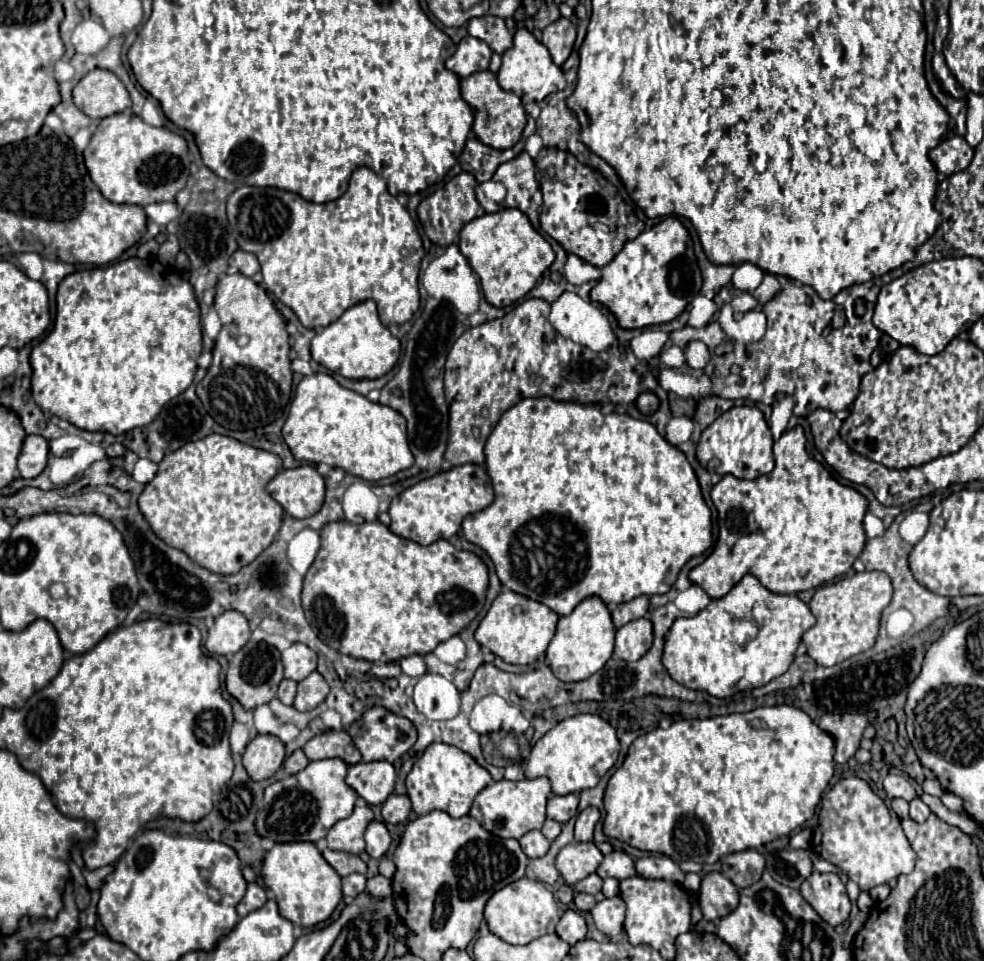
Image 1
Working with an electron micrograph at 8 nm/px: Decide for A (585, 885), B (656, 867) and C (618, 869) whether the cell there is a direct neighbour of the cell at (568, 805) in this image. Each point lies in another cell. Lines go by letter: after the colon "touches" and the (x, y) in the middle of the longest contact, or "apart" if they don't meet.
A: apart
B: apart
C: apart

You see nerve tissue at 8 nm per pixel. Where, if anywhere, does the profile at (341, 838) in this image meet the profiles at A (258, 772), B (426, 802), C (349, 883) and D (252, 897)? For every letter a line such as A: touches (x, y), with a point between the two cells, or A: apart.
A: apart
B: apart
C: apart
D: apart

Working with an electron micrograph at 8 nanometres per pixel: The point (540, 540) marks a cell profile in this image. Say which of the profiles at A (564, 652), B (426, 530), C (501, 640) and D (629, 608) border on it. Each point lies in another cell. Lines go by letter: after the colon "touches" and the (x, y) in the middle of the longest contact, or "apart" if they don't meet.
A: touches (584, 599)
B: touches (489, 504)
C: touches (532, 599)
D: touches (629, 600)

